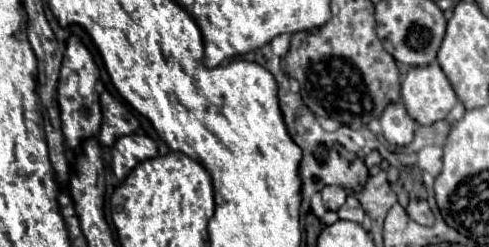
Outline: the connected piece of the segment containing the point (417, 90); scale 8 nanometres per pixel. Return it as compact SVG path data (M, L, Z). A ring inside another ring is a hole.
M439 63L411 67L403 79L401 95L407 113L421 125L445 119L447 113L459 103Z

